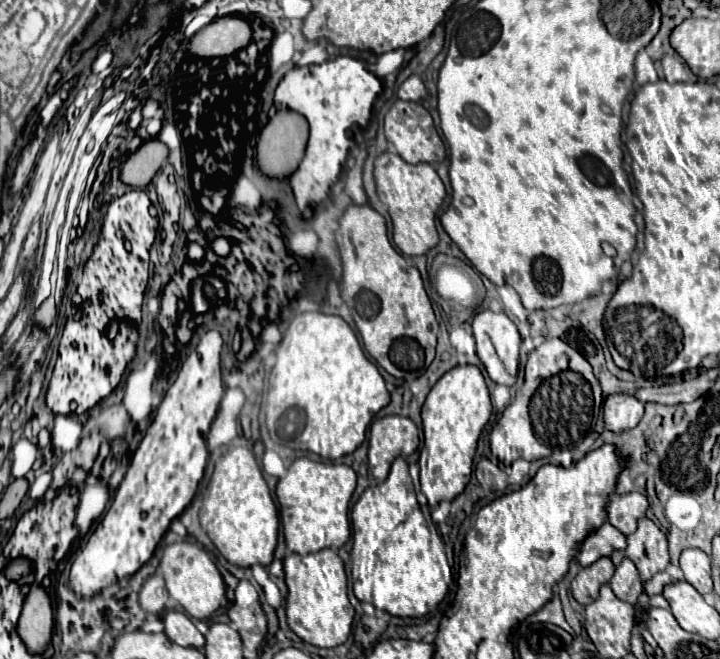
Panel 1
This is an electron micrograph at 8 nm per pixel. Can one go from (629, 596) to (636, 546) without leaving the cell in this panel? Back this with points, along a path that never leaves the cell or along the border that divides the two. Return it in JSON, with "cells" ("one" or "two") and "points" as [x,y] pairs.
{"cells":"two","points":[[616,564],[621,563],[625,558],[629,558],[635,564],[644,587]]}

